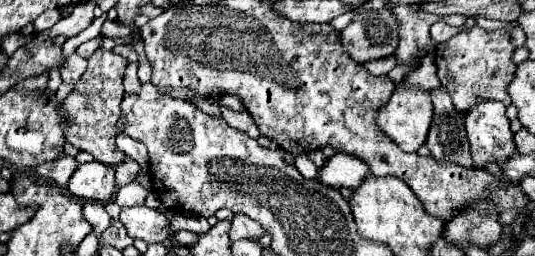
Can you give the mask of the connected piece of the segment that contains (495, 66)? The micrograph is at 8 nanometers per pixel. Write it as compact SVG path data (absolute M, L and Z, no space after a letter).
M472 27L436 45L434 61L438 67L438 79L442 87L446 87L446 91L450 93L454 109L458 113L468 113L480 99L502 101L504 105L512 103L506 91L516 73L516 65L510 59L512 53L514 53L514 45L510 43L508 29L486 31L482 27Z

